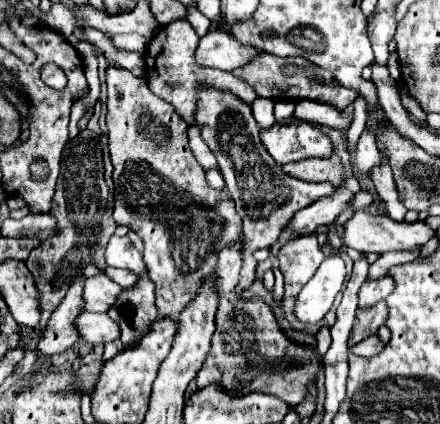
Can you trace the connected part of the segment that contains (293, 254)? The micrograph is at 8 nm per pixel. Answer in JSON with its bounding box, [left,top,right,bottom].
[278,233,340,333]

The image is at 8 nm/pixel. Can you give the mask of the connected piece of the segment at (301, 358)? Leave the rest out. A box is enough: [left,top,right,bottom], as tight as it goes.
[196,297,318,405]

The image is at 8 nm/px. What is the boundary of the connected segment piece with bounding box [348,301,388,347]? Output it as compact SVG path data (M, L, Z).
M380 301L374 307L368 307L368 309L358 309L356 323L352 327L352 335L350 335L348 345L354 347L362 339L366 339L370 335L376 335L378 333L378 327L386 323L386 317L388 317L386 301Z

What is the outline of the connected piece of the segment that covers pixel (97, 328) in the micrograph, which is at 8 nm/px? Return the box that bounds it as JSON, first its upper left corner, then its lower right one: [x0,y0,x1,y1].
[74,311,120,343]

